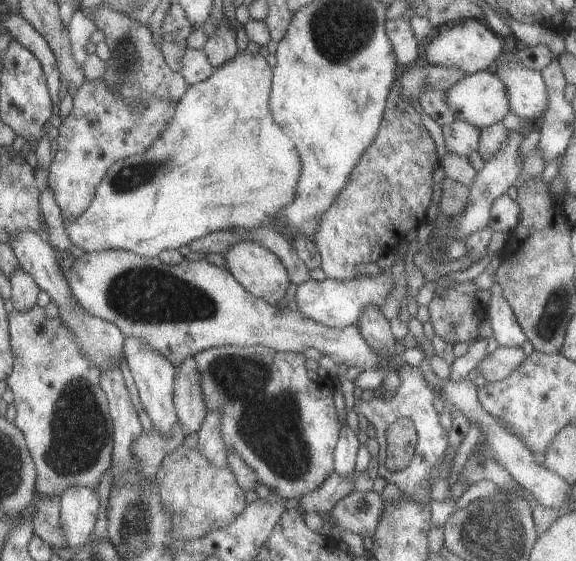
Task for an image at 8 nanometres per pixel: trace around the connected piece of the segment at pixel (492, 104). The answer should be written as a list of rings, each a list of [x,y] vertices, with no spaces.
[[[479,70],[461,76],[444,93],[444,101],[455,120],[463,120],[480,129],[499,122],[508,112],[506,91],[501,80],[489,70]]]

